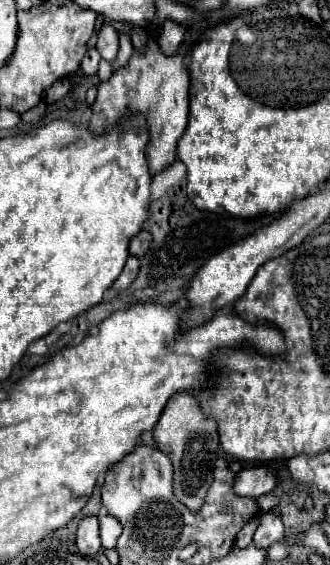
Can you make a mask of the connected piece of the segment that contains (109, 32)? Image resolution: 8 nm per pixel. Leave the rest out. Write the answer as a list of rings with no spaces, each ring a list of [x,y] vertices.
[[[105,23],[97,35],[97,51],[101,53],[103,59],[107,61],[113,61],[117,57],[117,51],[119,51],[119,37],[117,37],[117,31],[113,25]]]

